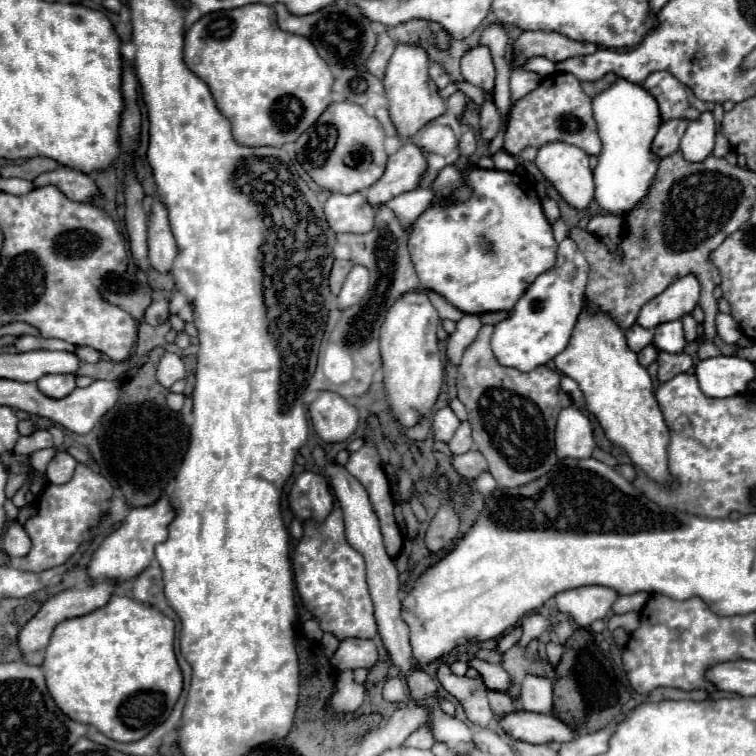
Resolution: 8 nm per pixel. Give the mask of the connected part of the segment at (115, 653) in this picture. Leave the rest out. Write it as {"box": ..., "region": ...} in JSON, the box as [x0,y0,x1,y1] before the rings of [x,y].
{"box":[43,594,183,742],"region":[[[113,594],[103,608],[79,618],[63,620],[53,630],[43,662],[47,688],[57,706],[71,720],[95,726],[99,732],[117,742],[141,740],[167,720],[183,688],[183,676],[173,652],[173,640],[175,622],[171,618],[157,612],[153,606]]]}

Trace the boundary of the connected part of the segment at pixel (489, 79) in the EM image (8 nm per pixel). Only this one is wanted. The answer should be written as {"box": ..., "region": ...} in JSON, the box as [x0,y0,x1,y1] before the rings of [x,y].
{"box":[461,46,495,92],"region":[[[473,46],[461,58],[461,74],[467,82],[491,92],[495,86],[495,66],[487,46]]]}

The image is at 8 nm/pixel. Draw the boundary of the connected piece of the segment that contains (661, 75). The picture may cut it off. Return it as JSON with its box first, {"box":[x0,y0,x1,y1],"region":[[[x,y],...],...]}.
{"box":[641,72,699,122],"region":[[[653,72],[649,74],[641,86],[657,100],[661,122],[669,120],[695,120],[699,118],[699,110],[689,106],[687,100],[687,86],[683,86],[673,74],[669,72]]]}

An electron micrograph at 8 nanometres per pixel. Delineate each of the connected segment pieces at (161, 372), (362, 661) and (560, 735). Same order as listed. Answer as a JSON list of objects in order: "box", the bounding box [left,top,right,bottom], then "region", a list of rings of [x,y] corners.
[{"box":[157,354,185,388],"region":[[[165,354],[159,362],[159,368],[157,368],[157,380],[165,386],[165,388],[171,388],[171,384],[175,384],[177,380],[185,378],[185,364],[183,360],[177,356],[177,354]]]},{"box":[331,638,379,670],"region":[[[359,638],[343,640],[339,644],[339,650],[331,658],[337,670],[347,670],[347,668],[369,670],[373,664],[377,664],[377,660],[379,660],[379,652],[373,640],[359,640]]]},{"box":[499,712,575,744],"region":[[[509,712],[499,718],[499,728],[513,740],[529,742],[529,744],[547,744],[547,742],[569,742],[575,738],[561,720],[547,716],[547,714],[535,714],[535,712]]]}]

